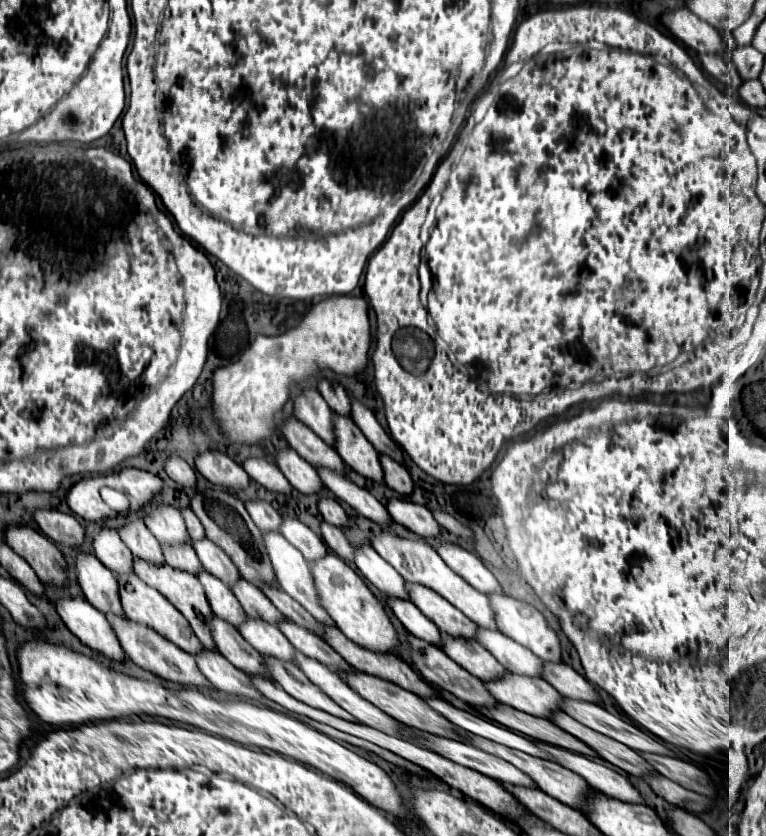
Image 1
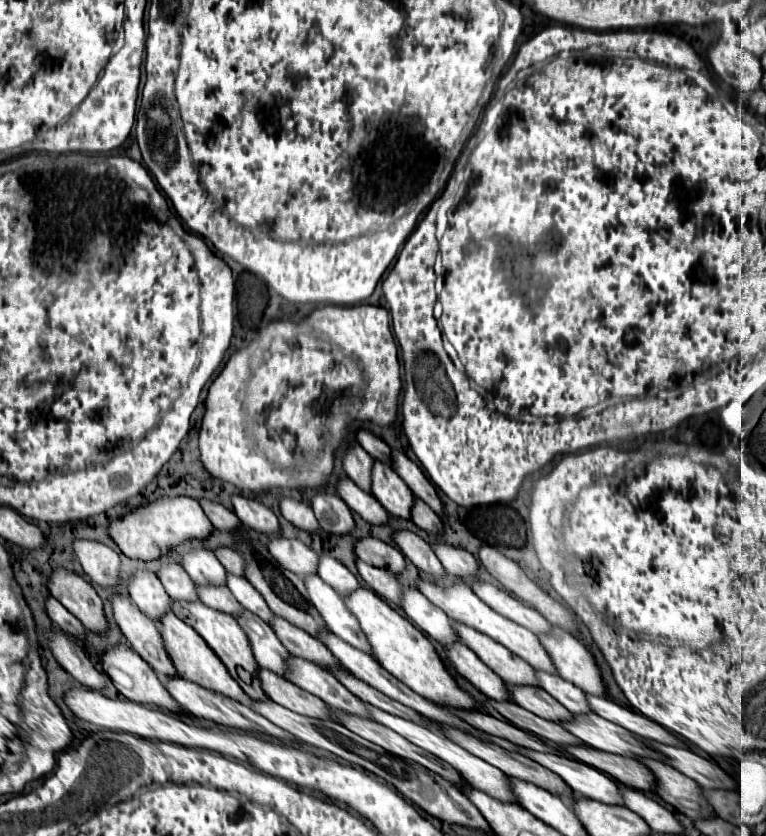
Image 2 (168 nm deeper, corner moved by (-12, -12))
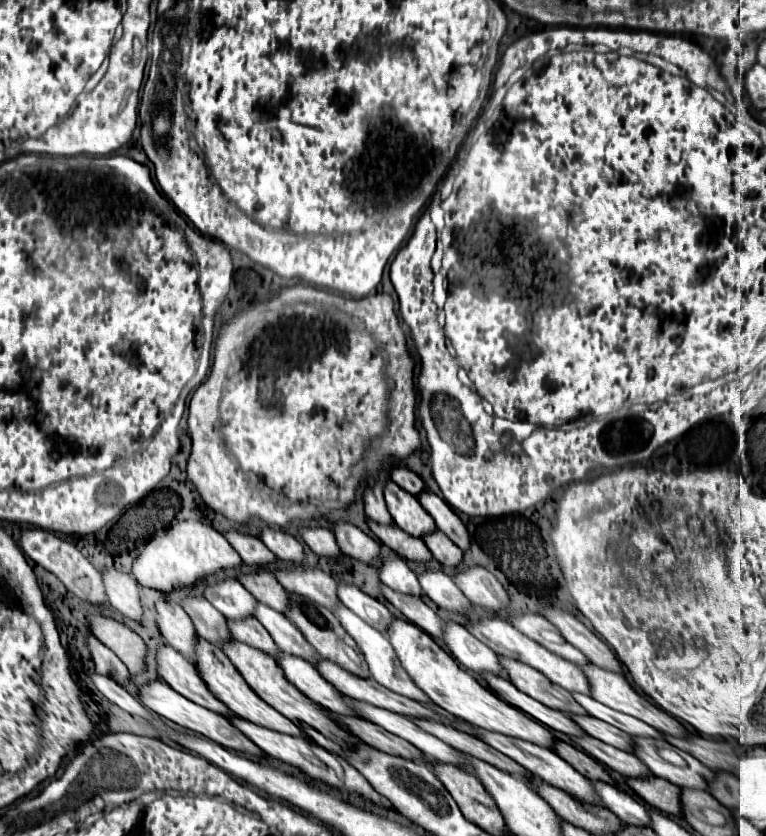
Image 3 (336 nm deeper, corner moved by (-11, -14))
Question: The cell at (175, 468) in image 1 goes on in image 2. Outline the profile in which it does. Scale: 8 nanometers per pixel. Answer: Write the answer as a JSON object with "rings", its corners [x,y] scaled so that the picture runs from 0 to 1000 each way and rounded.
{"rings":[[[260,596],[260,603],[262,603],[265,612],[270,615],[270,620],[275,622],[275,627],[283,634],[302,636],[302,632],[307,632],[307,627],[315,627],[312,620],[302,610],[296,610],[291,603],[286,603],[286,600],[275,600],[270,596]]]}

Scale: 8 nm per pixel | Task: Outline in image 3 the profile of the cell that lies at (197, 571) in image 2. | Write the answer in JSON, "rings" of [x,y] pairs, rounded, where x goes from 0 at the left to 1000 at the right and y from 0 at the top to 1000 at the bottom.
{"rings":[[[292,694],[274,701],[266,713],[277,725],[282,725],[298,742],[319,742],[334,734],[334,715],[311,696]]]}

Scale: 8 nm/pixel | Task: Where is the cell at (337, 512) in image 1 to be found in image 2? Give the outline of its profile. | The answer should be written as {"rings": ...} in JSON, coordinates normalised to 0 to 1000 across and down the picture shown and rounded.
{"rings":[[[469,644],[463,648],[461,658],[477,672],[497,677],[500,682],[508,682],[513,687],[521,687],[529,679],[526,663],[513,651],[505,651],[500,646],[492,646],[492,644]]]}

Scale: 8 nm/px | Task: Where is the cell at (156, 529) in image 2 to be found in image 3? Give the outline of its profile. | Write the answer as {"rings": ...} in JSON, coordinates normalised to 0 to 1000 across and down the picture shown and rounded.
{"rings":[[[240,622],[225,629],[219,636],[206,636],[196,648],[191,648],[185,663],[175,672],[172,687],[183,701],[222,711],[235,703],[251,703],[256,696],[266,694],[269,689],[279,689],[287,682],[313,677],[316,667],[287,636],[256,622]]]}

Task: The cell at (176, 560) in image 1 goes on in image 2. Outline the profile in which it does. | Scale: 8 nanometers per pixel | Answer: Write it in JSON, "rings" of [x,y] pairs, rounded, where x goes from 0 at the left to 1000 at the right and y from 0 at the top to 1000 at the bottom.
{"rings":[[[255,699],[257,703],[257,713],[265,722],[296,732],[296,734],[307,734],[315,725],[309,722],[309,718],[302,713],[296,701],[278,701],[278,699]]]}

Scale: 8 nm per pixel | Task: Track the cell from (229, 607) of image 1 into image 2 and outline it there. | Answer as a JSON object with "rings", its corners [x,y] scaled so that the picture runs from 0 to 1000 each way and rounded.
{"rings":[[[312,730],[312,734],[307,734],[307,742],[322,758],[336,794],[369,809],[369,785],[380,782],[369,775],[369,770],[364,770],[364,766],[359,766],[354,751],[325,730]]]}

